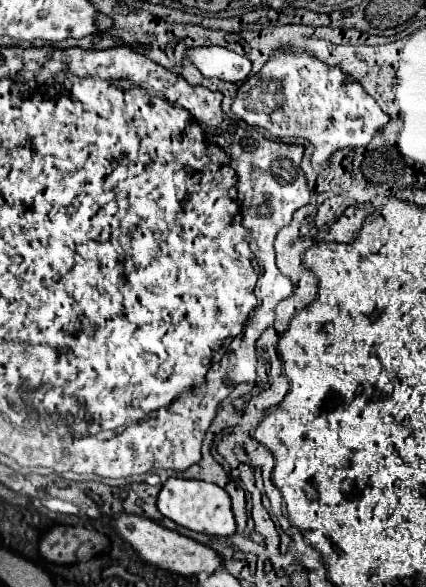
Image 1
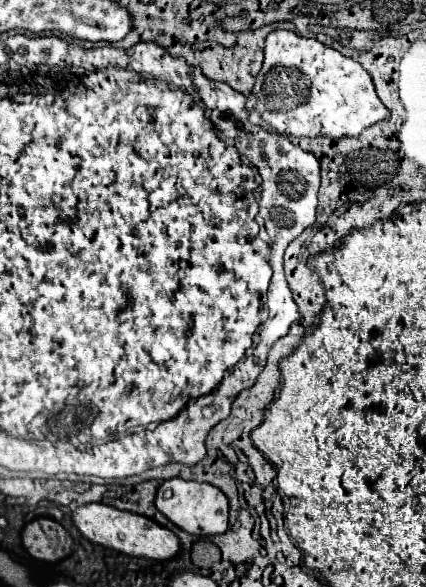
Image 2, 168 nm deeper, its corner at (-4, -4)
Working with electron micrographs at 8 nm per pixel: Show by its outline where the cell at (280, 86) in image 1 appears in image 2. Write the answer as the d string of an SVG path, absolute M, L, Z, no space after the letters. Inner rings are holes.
M272 31L264 45L264 65L252 87L256 111L280 135L300 137L356 137L370 125L390 117L378 99L372 77L360 63L292 31ZM304 85L308 97L304 101Z

